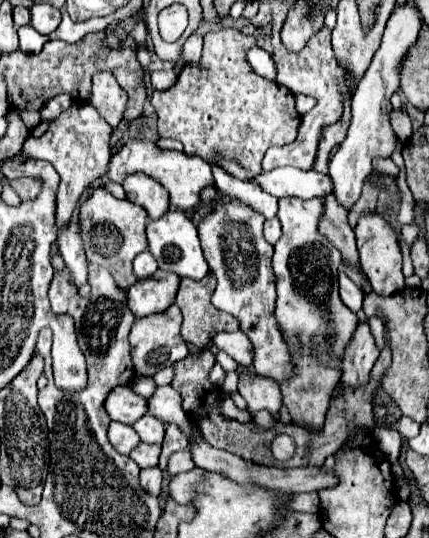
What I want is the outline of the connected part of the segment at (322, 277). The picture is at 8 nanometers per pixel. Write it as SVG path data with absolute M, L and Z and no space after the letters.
M281 198L279 200L279 212L277 218L283 226L283 236L275 244L275 254L273 254L273 270L275 270L275 282L277 282L277 308L275 308L275 318L279 324L279 330L285 338L287 344L299 342L303 348L309 348L313 356L321 364L329 364L329 360L337 358L343 362L345 350L355 334L355 326L359 326L357 316L341 302L339 298L339 286L337 286L337 270L341 264L339 250L319 236L317 232L317 222L319 216L323 214L323 198L311 198L311 200L301 200L301 198Z

